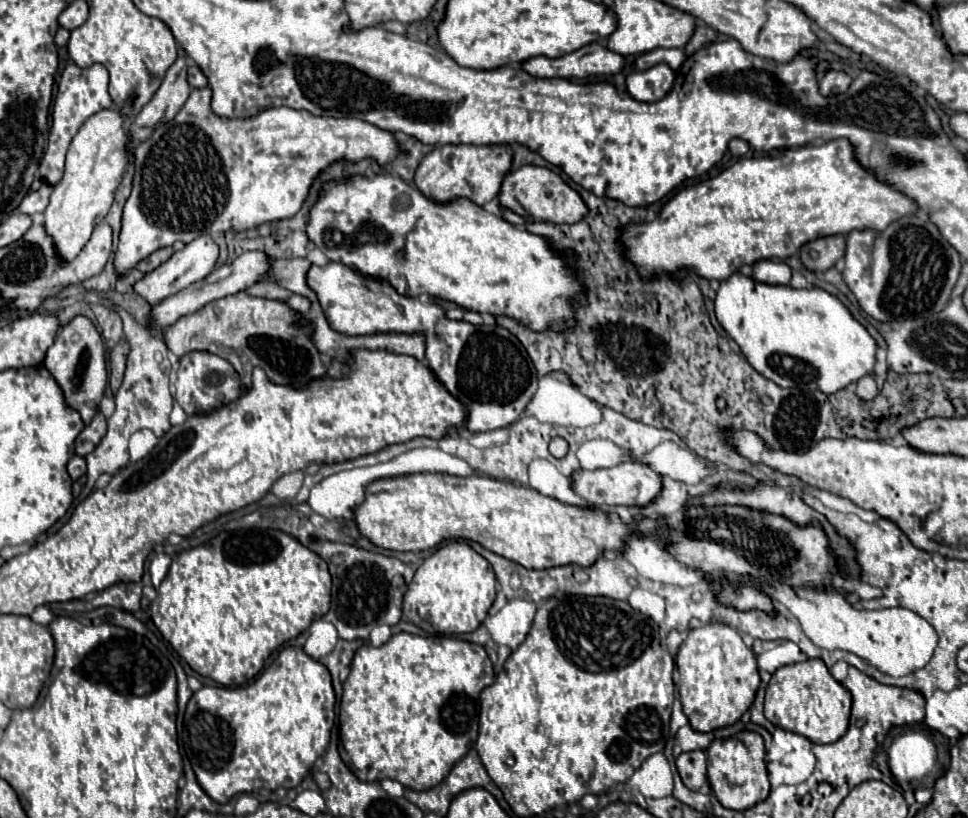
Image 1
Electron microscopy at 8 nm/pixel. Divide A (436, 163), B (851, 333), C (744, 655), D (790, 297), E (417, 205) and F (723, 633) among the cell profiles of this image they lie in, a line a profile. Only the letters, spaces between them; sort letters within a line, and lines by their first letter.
A
B D
C F
E

